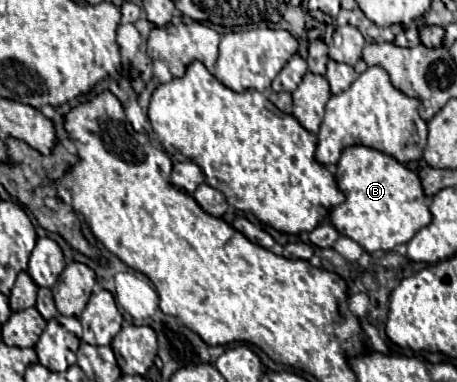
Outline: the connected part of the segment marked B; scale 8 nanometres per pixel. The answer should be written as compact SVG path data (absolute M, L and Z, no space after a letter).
M352 145L342 151L342 157L336 165L336 185L344 193L344 203L336 205L330 209L328 219L332 225L338 229L340 235L346 235L354 239L364 251L374 253L374 251L390 251L400 243L408 243L414 233L418 233L422 227L426 227L432 219L430 209L428 209L428 199L422 191L420 179L414 171L410 171L406 165L398 163L394 157L380 153L376 149L364 147L364 145Z

